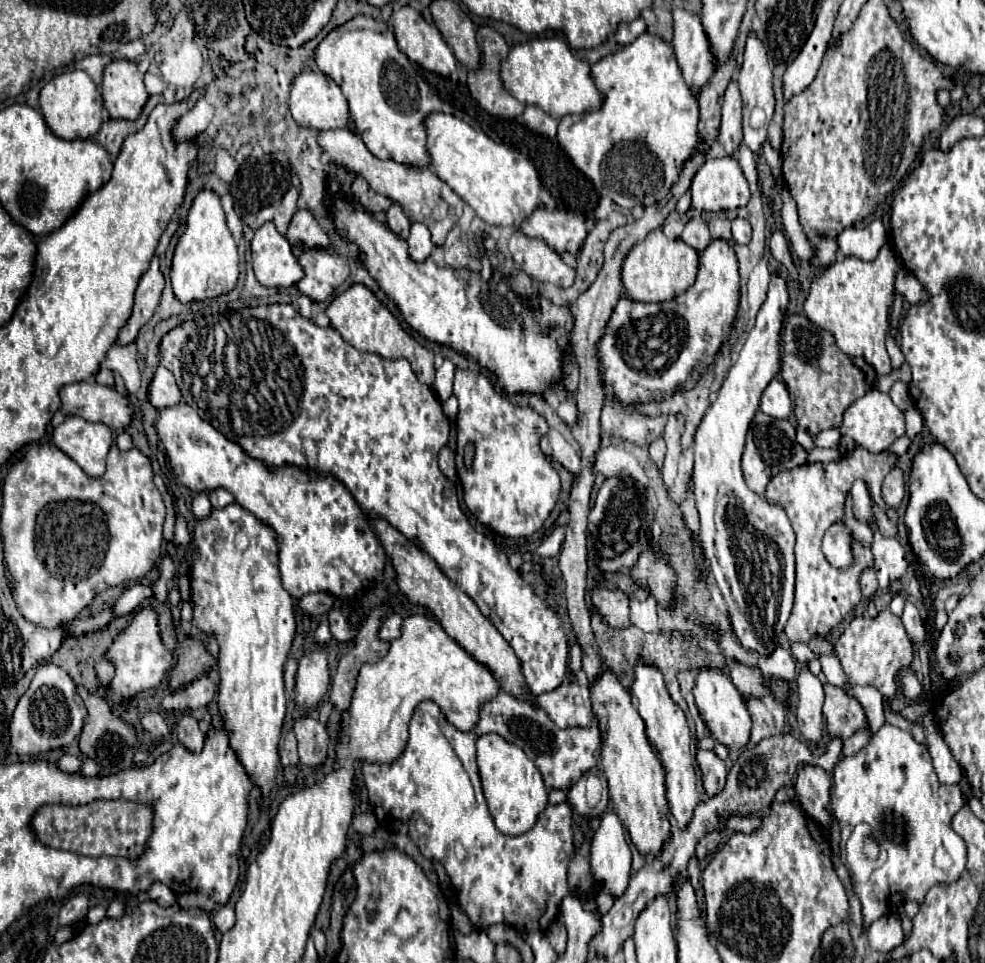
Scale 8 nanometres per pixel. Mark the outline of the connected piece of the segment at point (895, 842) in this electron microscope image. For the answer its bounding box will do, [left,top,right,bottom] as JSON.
[831,723,967,929]

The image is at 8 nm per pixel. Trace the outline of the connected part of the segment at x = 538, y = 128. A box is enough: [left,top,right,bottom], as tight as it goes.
[523,107,557,139]

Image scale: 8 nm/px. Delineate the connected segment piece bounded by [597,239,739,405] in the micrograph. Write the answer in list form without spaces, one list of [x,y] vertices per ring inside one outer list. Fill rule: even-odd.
[[[715,239],[701,253],[699,273],[695,283],[673,301],[665,303],[639,303],[621,295],[597,345],[601,381],[613,389],[613,397],[623,405],[663,401],[677,391],[693,389],[701,373],[715,361],[719,347],[729,339],[735,313],[739,305],[739,271],[737,257],[731,243]]]

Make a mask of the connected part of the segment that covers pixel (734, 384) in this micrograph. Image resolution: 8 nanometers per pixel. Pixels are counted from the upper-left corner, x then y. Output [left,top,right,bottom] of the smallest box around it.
[693,273,795,653]

